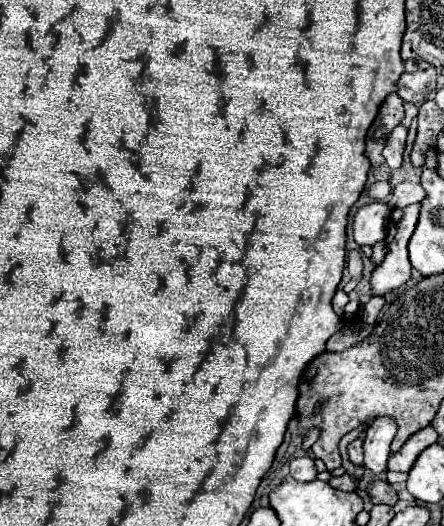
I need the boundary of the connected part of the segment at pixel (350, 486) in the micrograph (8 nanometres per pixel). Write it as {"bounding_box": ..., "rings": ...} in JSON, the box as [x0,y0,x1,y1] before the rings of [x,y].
{"bounding_box":[330,474,356,490],"rings":[[[344,474],[344,476],[340,476],[340,478],[332,476],[332,478],[330,478],[330,486],[338,488],[338,490],[354,490],[356,484],[354,484],[354,476]]]}

